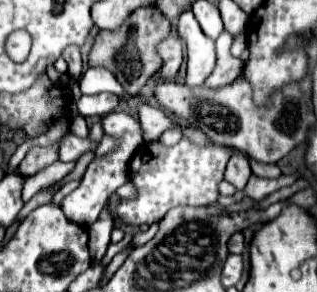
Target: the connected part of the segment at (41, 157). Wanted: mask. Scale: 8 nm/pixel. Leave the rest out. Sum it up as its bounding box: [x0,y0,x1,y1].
[19,145,59,175]

